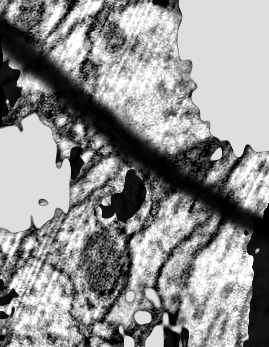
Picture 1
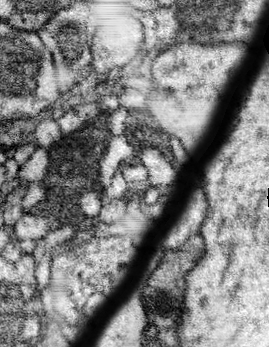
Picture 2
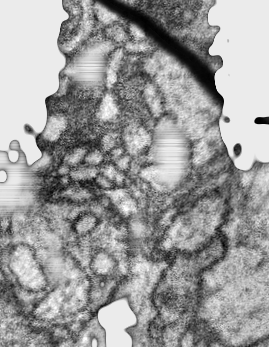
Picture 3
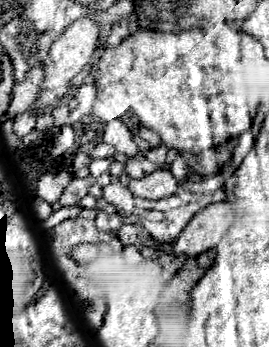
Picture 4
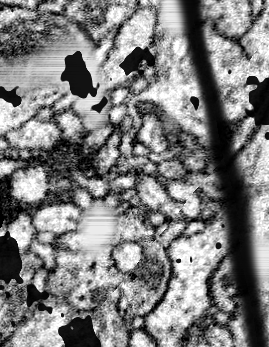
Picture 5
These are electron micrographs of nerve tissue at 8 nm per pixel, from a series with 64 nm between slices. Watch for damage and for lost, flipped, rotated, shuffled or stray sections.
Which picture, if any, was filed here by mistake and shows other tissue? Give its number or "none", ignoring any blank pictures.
none

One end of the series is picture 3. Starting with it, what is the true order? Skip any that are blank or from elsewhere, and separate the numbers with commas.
3, 2, 4, 5, 1

